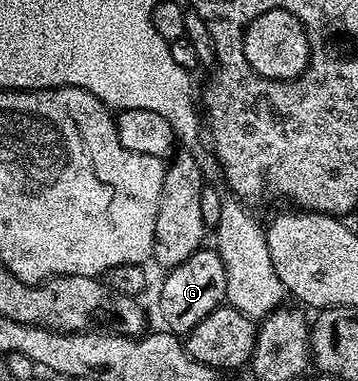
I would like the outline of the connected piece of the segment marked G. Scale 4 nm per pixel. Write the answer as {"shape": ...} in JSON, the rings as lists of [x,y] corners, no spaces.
{"shape":[[[215,249],[195,252],[183,265],[172,268],[166,275],[169,276],[161,283],[161,315],[165,318],[164,326],[178,337],[184,337],[194,331],[211,312],[226,302],[227,269],[223,269],[223,261]]]}

